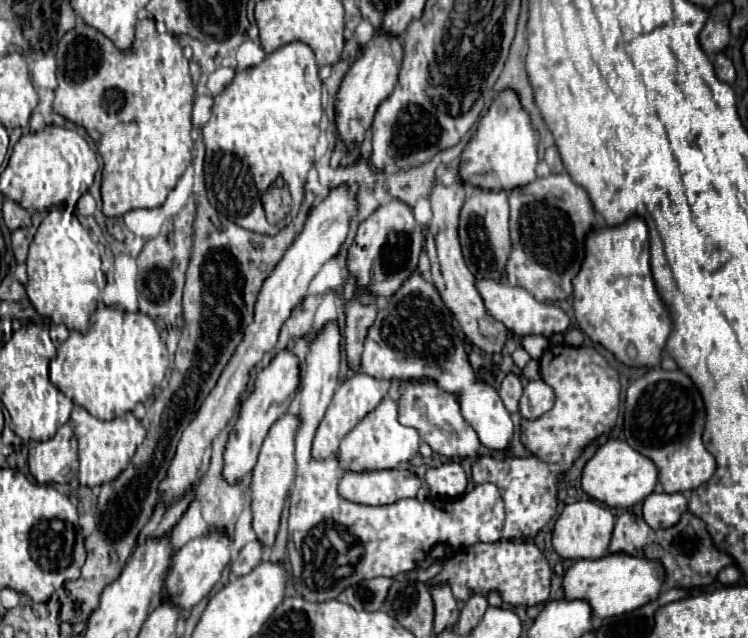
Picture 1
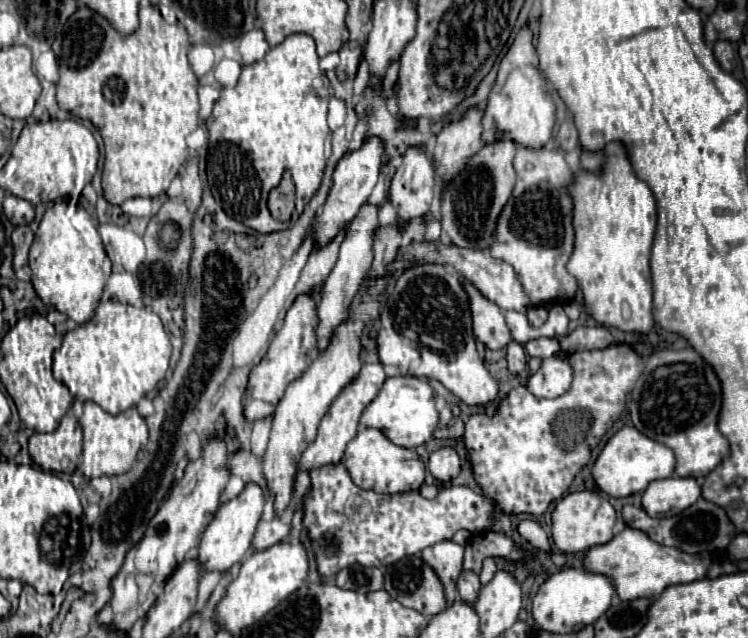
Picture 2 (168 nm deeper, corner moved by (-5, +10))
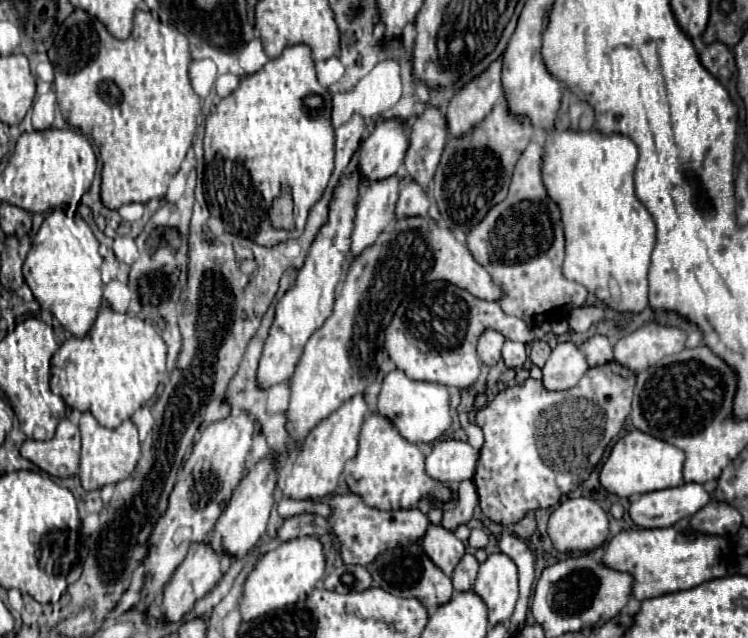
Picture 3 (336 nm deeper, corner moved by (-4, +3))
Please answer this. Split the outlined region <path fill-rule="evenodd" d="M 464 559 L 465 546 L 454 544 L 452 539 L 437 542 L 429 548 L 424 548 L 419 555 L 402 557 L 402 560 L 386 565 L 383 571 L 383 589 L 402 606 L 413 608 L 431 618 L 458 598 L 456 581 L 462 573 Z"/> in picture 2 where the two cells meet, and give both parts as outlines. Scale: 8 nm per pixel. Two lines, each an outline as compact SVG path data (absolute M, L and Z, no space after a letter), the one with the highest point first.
M452 539L443 540L424 548L420 555L440 578L445 588L447 605L452 605L453 600L458 598L456 581L463 570L465 546L454 544Z
M420 554L402 557L402 560L386 565L383 573L383 589L389 592L391 597L398 600L402 606L413 608L429 618L447 607L444 585Z

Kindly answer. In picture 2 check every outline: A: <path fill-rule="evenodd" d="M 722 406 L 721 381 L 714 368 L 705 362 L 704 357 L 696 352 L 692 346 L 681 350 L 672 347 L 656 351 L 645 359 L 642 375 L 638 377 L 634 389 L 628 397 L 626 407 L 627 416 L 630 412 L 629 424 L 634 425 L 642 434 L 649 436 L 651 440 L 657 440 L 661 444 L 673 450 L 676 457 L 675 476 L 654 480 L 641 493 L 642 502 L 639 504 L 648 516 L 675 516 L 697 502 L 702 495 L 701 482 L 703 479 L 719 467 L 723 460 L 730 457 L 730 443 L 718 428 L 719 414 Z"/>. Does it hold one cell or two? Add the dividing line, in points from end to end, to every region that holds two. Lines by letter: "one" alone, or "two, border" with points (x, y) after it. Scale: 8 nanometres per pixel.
A: two, border (675, 476), (691, 475), (700, 482)

